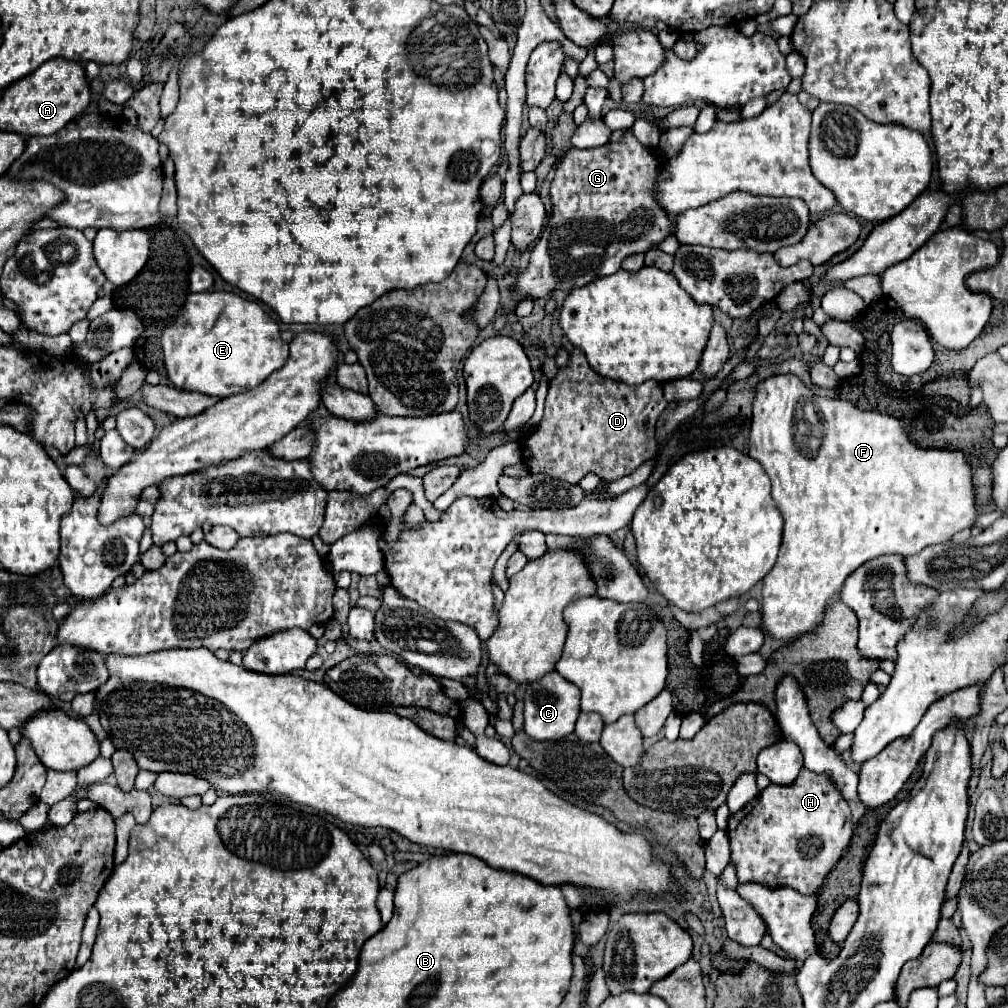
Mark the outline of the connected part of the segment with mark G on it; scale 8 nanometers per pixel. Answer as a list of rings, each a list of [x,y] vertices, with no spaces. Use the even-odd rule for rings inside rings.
[[[631,130],[623,132],[619,142],[607,142],[597,148],[569,148],[555,170],[555,178],[551,182],[551,202],[553,202],[553,218],[541,232],[535,248],[531,250],[529,266],[517,276],[511,284],[511,296],[515,302],[523,298],[547,298],[553,290],[573,290],[581,288],[595,278],[615,274],[621,268],[621,262],[637,252],[651,250],[657,242],[661,242],[667,234],[671,234],[671,220],[665,210],[655,202],[657,188],[657,172],[661,162],[655,156],[655,150],[643,146]]]

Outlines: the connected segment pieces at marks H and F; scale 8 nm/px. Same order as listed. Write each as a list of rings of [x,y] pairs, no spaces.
[[[803,768],[795,784],[791,784],[789,788],[769,784],[763,792],[759,792],[759,796],[745,806],[741,822],[735,822],[735,816],[731,818],[727,832],[731,840],[731,860],[737,864],[739,882],[763,882],[771,888],[789,886],[799,890],[801,894],[811,894],[821,888],[827,874],[839,862],[843,850],[849,846],[853,826],[849,804],[839,794],[835,784],[827,776]]]
[[[773,374],[765,380],[761,380],[755,386],[755,400],[753,400],[753,420],[751,420],[751,434],[749,434],[749,456],[753,460],[757,460],[763,470],[767,472],[767,476],[771,478],[773,484],[773,498],[779,506],[779,512],[783,514],[785,526],[783,526],[783,542],[781,542],[781,550],[777,556],[775,566],[771,568],[771,572],[763,578],[763,602],[761,602],[761,630],[765,634],[771,634],[773,638],[779,640],[791,640],[791,638],[799,638],[801,634],[807,634],[811,630],[815,630],[821,620],[823,620],[823,612],[825,606],[829,602],[829,598],[839,592],[839,588],[843,586],[843,582],[847,580],[847,576],[859,568],[861,564],[865,564],[871,558],[883,556],[883,554],[901,554],[901,556],[909,556],[909,554],[919,554],[923,548],[931,546],[931,544],[939,544],[949,540],[953,534],[971,528],[977,520],[977,504],[975,504],[975,488],[973,488],[973,468],[967,462],[967,458],[963,456],[961,450],[939,450],[939,448],[921,448],[917,446],[917,442],[913,442],[907,432],[903,430],[903,426],[899,424],[897,418],[889,416],[889,414],[881,414],[875,410],[861,410],[855,404],[851,404],[849,400],[839,400],[839,398],[821,398],[815,396],[811,388],[807,388],[799,378],[795,378],[795,374]]]

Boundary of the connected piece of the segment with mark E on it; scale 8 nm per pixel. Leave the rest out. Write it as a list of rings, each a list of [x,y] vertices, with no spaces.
[[[223,290],[189,294],[183,312],[165,328],[161,336],[161,346],[163,346],[167,376],[175,388],[219,396],[219,398],[227,398],[259,386],[269,374],[279,370],[289,358],[289,344],[281,340],[277,322],[257,302],[245,300],[237,294]]]

